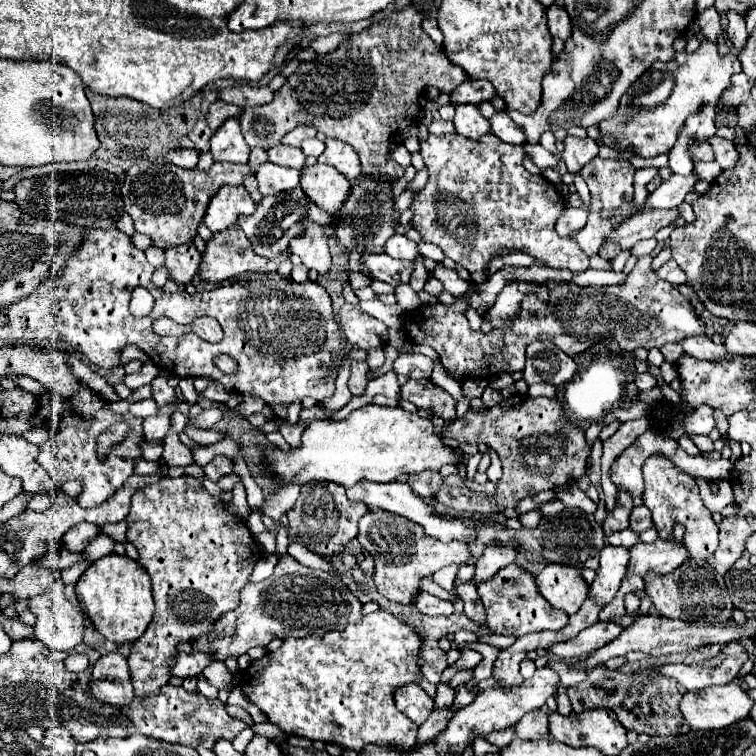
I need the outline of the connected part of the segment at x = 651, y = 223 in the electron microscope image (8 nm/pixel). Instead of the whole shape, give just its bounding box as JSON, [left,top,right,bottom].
[610,208,680,248]

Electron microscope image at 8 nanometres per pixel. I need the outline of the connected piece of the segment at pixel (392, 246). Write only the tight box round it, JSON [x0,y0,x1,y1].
[384,234,420,260]

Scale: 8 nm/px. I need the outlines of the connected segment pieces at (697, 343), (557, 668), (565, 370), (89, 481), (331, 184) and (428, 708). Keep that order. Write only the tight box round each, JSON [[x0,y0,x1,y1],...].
[[680,336,734,362],[550,661,586,686],[522,340,576,386],[38,384,144,508],[300,164,350,212],[394,684,434,724]]

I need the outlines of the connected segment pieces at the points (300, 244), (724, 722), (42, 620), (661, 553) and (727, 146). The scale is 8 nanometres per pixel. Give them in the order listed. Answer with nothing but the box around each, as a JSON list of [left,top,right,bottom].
[[290,222,330,274],[680,684,754,730],[28,578,84,650],[628,538,688,576],[708,136,738,168]]

